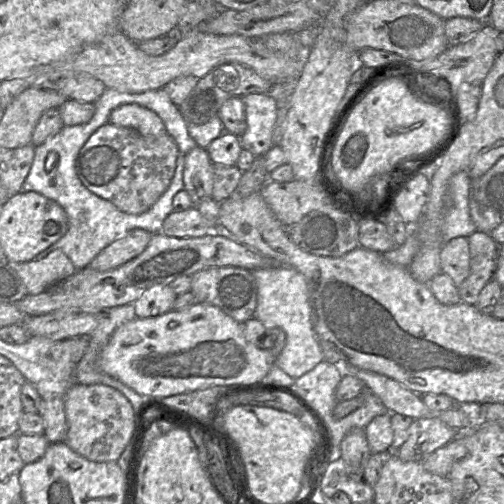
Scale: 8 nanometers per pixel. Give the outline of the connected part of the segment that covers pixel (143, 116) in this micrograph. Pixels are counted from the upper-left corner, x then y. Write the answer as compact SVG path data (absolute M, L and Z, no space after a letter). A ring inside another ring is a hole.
M123 104L111 111L108 123L132 128L143 136L167 134L166 127L152 110L138 104Z

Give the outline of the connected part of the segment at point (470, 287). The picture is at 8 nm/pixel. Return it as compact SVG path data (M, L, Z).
M475 231L468 237L470 271L458 287L461 301L475 305L484 286L493 279L497 267L499 244L489 233Z

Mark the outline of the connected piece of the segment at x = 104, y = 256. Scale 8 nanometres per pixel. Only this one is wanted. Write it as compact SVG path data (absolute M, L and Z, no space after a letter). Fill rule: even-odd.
M135 228L122 238L101 250L87 267L97 271L108 271L117 268L140 255L147 247L152 234Z

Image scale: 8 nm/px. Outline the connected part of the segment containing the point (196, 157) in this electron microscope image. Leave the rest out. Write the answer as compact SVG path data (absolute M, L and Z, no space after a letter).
M196 146L185 159L184 190L190 195L193 206L211 198L214 186L214 163L207 149Z

